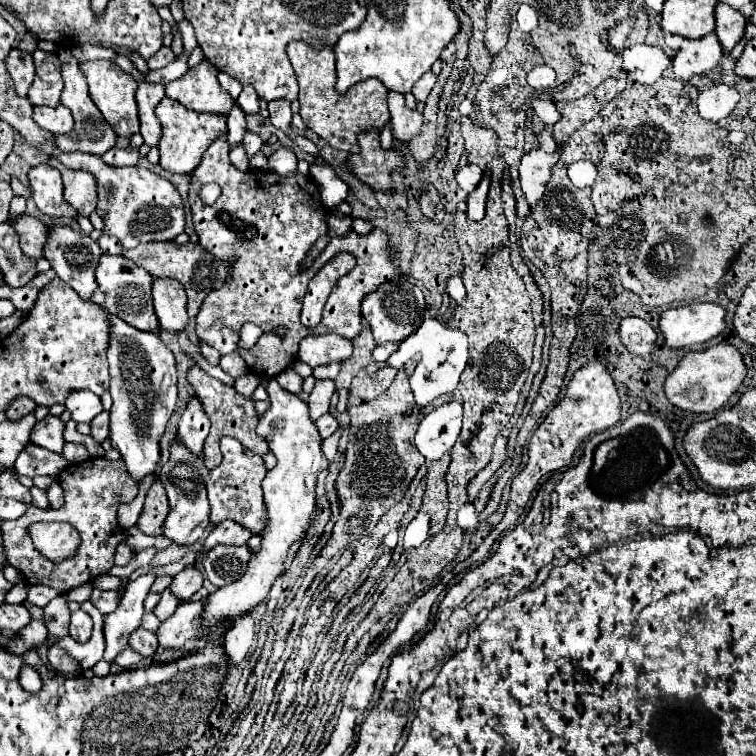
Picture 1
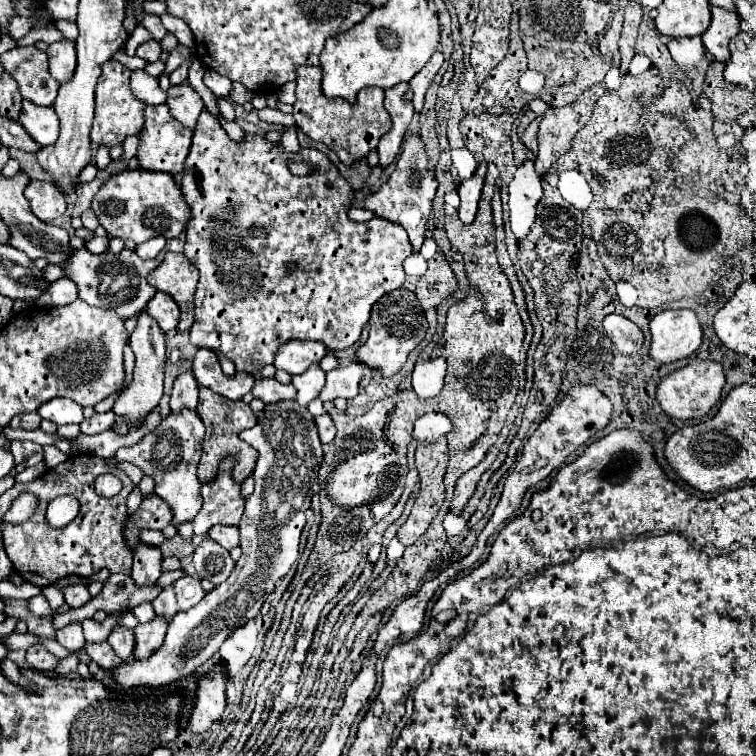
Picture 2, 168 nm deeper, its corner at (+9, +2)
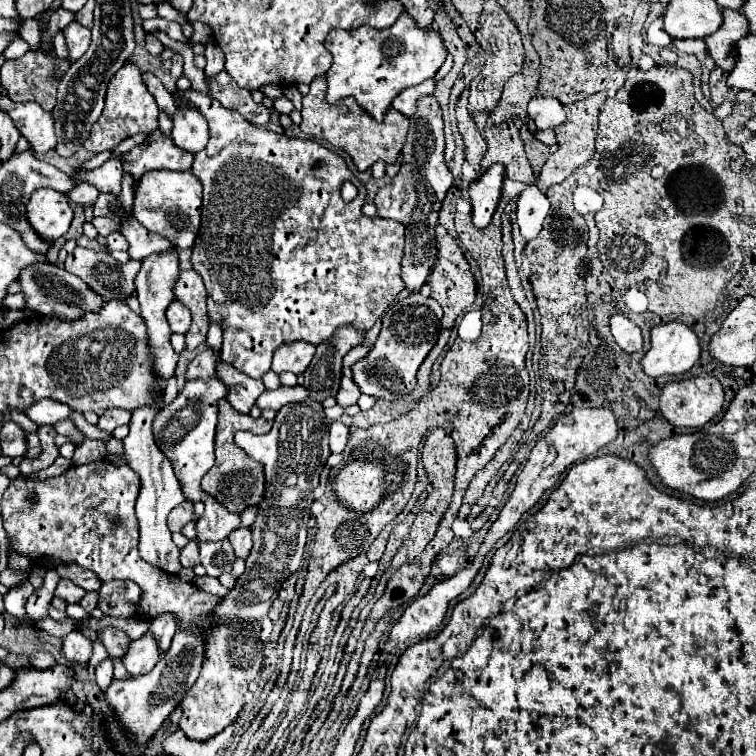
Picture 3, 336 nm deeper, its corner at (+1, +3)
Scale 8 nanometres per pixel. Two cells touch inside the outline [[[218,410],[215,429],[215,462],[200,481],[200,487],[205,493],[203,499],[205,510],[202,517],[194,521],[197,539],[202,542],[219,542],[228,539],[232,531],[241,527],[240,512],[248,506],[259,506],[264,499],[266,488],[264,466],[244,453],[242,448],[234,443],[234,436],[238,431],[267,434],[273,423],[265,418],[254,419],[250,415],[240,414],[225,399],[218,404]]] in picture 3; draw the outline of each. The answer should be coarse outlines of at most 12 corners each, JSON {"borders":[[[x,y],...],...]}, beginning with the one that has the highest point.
{"borders":[[[218,404],[215,462],[200,487],[240,515],[265,496],[264,466],[234,443],[273,423]],[[204,495],[197,539],[219,542],[241,527],[240,515]]]}

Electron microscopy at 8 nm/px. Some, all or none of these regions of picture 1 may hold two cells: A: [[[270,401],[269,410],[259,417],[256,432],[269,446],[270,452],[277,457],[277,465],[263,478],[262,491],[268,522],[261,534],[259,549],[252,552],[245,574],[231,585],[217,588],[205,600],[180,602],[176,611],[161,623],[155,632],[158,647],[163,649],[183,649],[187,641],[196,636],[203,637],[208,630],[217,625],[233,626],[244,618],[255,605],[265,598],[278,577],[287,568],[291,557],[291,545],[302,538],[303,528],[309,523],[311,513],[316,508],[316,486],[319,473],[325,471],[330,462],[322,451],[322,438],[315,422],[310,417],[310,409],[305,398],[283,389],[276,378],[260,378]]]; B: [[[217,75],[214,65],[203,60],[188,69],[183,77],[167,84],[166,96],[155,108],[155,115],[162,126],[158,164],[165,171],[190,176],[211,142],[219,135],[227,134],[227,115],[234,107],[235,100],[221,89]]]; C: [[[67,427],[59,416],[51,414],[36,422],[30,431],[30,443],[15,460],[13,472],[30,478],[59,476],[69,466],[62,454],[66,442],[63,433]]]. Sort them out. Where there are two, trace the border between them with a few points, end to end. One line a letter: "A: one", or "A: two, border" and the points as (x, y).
A: two, border (204, 600), (200, 612), (199, 635)
B: two, border (165, 96), (175, 98), (188, 109), (198, 112), (224, 114), (226, 116)
C: two, border (30, 442), (35, 442), (48, 450), (61, 454)

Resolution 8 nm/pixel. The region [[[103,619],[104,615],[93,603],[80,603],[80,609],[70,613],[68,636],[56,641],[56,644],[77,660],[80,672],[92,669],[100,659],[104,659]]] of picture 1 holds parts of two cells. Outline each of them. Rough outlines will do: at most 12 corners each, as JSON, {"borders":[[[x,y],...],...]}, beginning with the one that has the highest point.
{"borders":[[[90,601],[80,603],[93,621],[89,641],[71,636],[56,644],[77,660],[80,672],[104,659],[104,615]],[[78,609],[70,613],[68,636],[83,644],[93,629],[91,617]]]}

